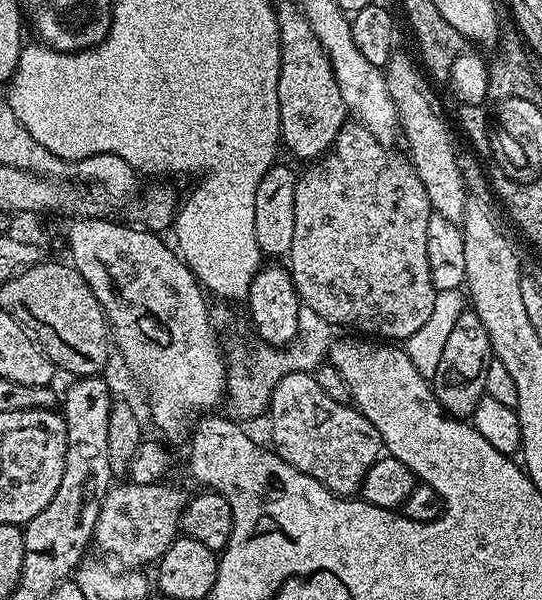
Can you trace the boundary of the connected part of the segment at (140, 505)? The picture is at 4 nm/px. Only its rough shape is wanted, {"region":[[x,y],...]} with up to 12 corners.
{"region":[[119,482],[99,501],[94,547],[154,565],[188,501],[165,483]]}

